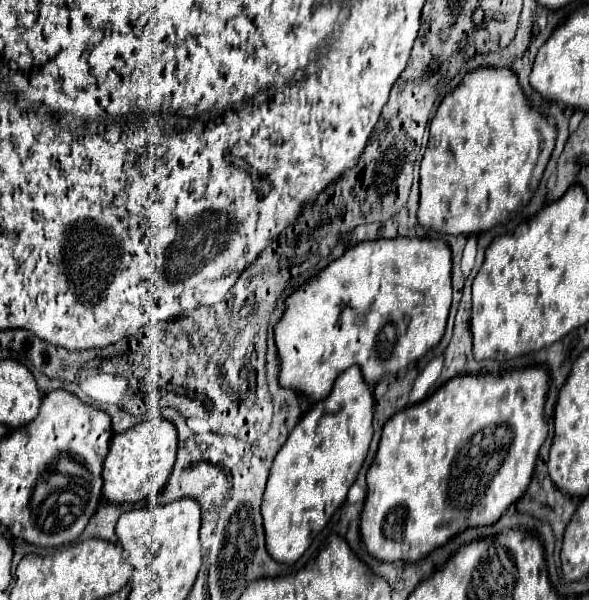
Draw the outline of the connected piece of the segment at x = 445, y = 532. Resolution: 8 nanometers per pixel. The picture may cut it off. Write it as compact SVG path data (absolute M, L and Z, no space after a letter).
M528 367L528 369L510 371L510 373L502 373L502 375L490 375L490 373L460 375L460 377L454 377L452 381L444 383L434 395L430 395L422 403L410 405L410 407L394 413L382 429L378 453L374 457L372 467L368 469L368 493L366 493L362 521L360 521L360 533L362 533L362 541L368 549L368 553L372 557L376 557L378 561L390 561L390 563L392 561L418 561L424 555L428 555L430 551L434 551L436 547L442 547L450 537L464 531L466 527L494 525L500 519L500 515L524 495L524 491L532 479L538 451L544 445L544 439L548 433L546 423L544 423L544 401L546 401L548 387L550 387L550 375L544 367Z

